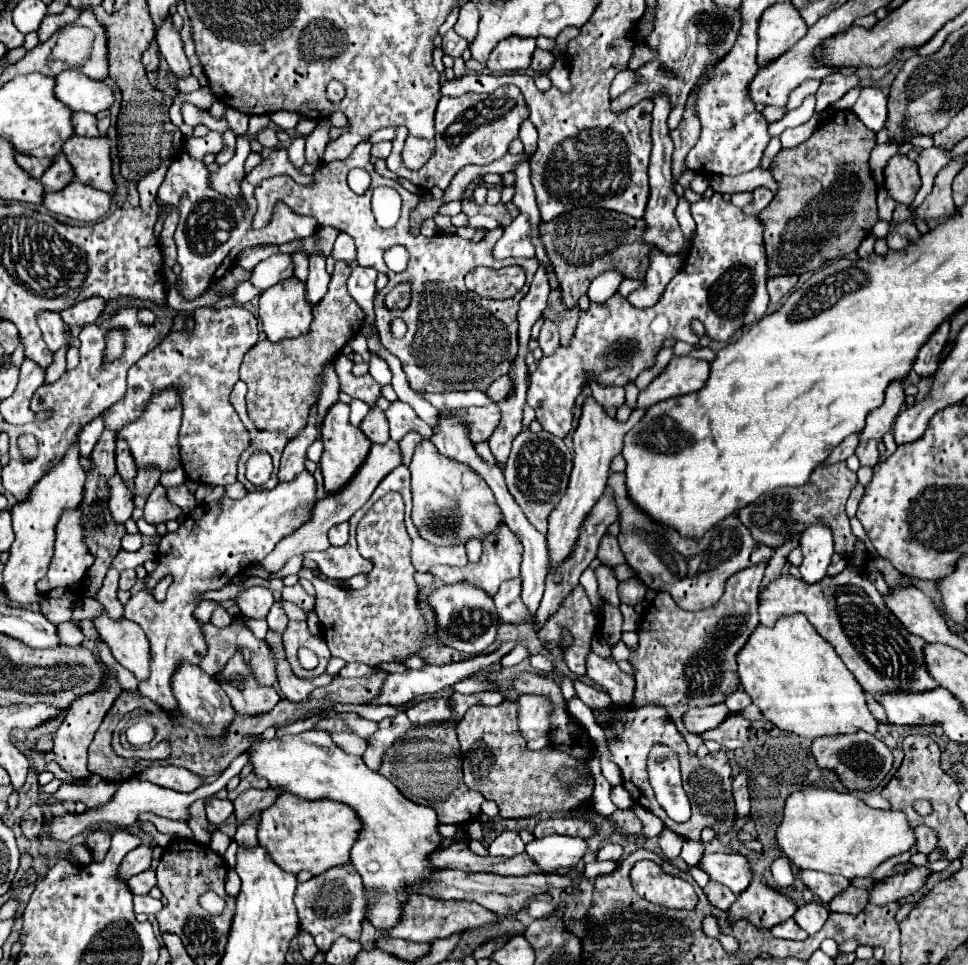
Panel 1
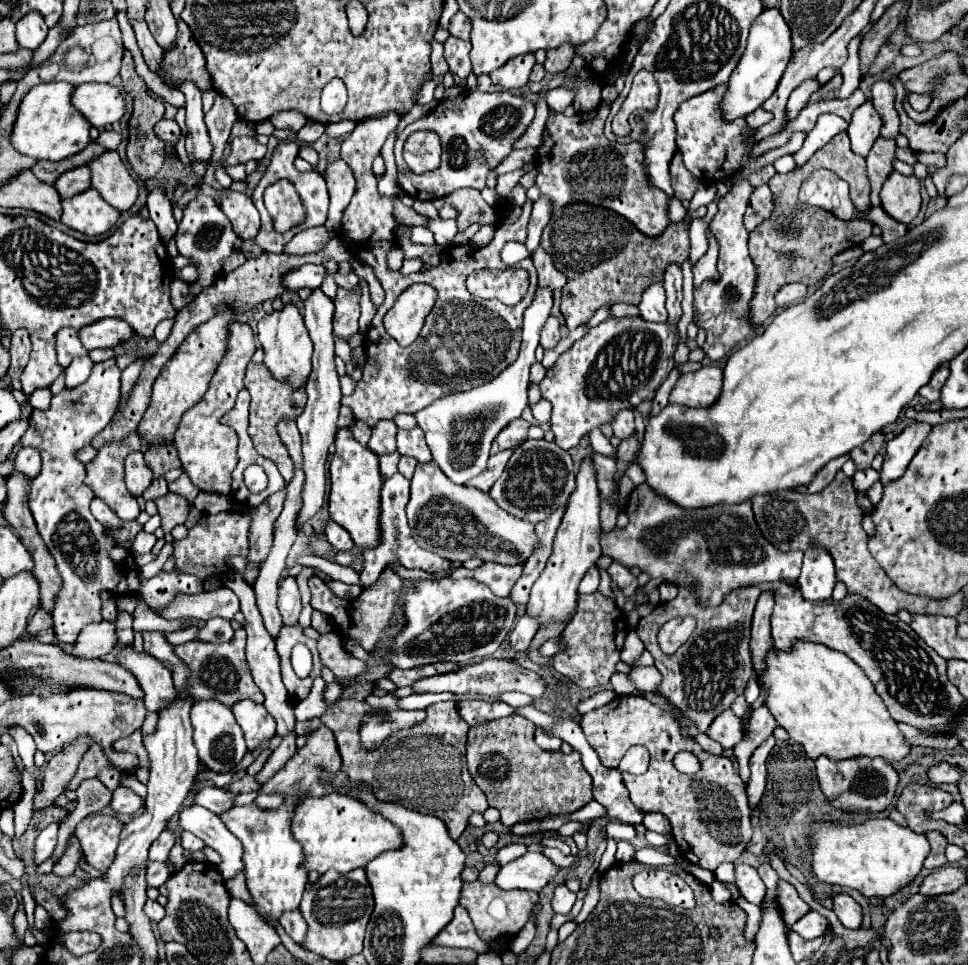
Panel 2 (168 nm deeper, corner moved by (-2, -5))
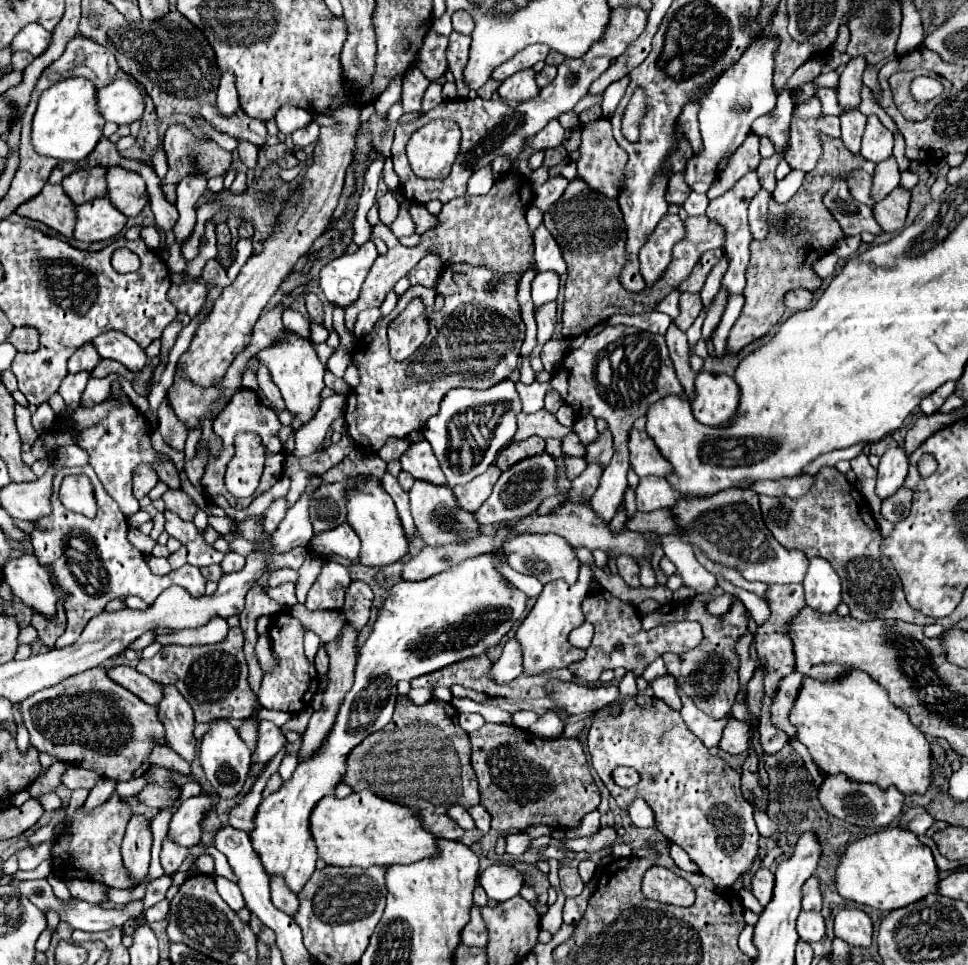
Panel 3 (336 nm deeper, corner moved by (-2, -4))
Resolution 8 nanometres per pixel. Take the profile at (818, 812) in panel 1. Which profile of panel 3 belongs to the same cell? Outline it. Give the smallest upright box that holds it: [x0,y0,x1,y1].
[836,828,938,912]

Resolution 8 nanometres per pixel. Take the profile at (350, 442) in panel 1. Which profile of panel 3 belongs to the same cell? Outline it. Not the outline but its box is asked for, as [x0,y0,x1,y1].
[346,478,408,568]

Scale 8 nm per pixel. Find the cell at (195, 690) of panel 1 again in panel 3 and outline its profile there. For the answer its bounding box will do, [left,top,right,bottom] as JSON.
[200,720,250,798]

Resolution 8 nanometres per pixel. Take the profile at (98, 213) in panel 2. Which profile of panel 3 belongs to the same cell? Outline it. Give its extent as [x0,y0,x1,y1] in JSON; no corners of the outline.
[74,196,128,242]

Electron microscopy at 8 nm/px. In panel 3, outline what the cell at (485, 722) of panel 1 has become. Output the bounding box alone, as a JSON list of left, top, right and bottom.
[470,724,600,832]

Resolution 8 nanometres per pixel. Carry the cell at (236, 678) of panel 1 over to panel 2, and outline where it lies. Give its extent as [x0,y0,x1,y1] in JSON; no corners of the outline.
[232,699,276,751]

